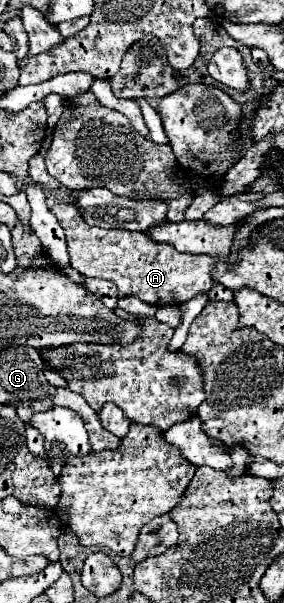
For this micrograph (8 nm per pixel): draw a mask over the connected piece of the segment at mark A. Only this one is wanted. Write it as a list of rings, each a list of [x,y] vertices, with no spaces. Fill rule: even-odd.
[[[59,202],[51,206],[51,212],[65,228],[71,266],[83,276],[115,282],[119,298],[137,296],[139,300],[153,306],[173,306],[213,288],[211,264],[215,264],[215,260],[211,260],[209,256],[181,254],[167,242],[151,240],[147,232],[103,230],[99,226],[89,226],[75,202]]]

